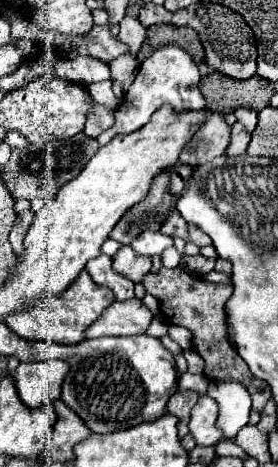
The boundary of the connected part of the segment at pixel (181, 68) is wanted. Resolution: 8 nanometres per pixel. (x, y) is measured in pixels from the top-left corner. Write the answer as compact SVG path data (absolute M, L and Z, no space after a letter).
M165 46L165 48L157 48L137 70L135 82L129 86L127 94L125 94L125 102L123 106L119 106L117 114L115 114L115 124L105 130L103 134L99 134L99 144L107 144L113 136L117 134L131 134L135 130L139 130L141 126L145 126L151 118L151 114L155 110L159 110L161 106L171 106L175 114L185 114L185 112L195 112L195 110L205 110L207 102L205 96L199 90L199 70L197 64L193 62L193 58L177 46Z

